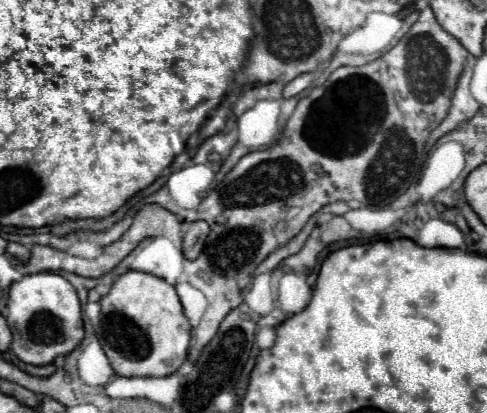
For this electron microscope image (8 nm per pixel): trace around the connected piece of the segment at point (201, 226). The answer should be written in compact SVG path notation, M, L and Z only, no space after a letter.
M202 220L188 224L188 232L184 234L184 242L182 242L182 252L184 252L184 256L188 260L196 260L198 258L198 254L204 248L208 230L210 230L210 226L206 222L202 222Z

